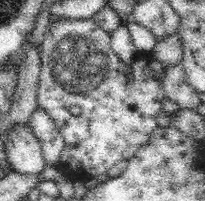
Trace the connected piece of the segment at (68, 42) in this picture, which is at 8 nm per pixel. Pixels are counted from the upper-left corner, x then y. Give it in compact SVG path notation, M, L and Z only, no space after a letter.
M56 18L49 23L40 46L41 68L37 91L38 105L54 121L64 138L59 168L71 179L91 183L97 175L106 174L122 159L129 160L157 129L162 101L166 99L162 81L165 67L156 56L140 53L129 66L114 54L110 34L93 18Z

